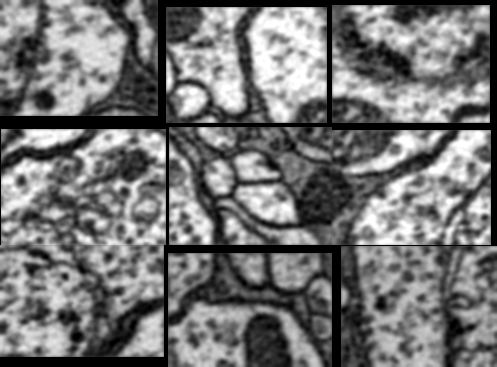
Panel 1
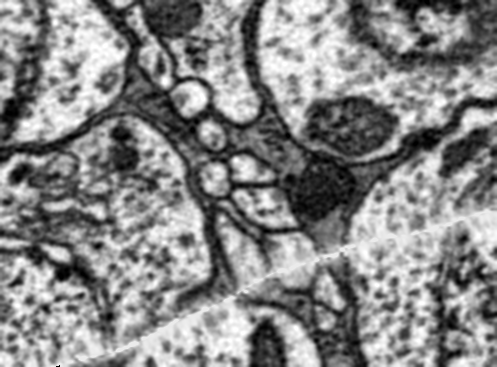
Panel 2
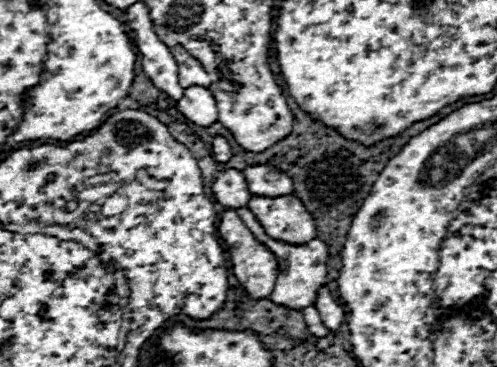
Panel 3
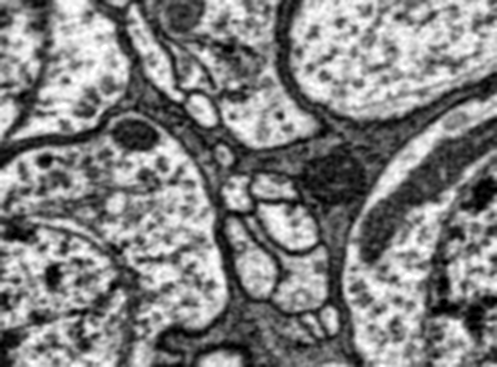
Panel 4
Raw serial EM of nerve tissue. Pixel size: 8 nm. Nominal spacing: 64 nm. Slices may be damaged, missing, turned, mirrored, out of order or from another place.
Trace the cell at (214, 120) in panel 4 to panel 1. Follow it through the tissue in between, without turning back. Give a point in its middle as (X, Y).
(190, 100)

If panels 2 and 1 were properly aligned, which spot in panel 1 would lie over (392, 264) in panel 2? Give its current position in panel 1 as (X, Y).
(397, 267)

